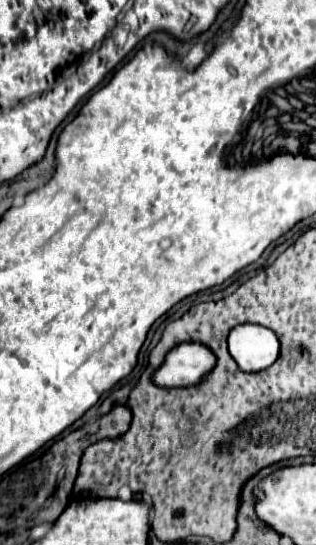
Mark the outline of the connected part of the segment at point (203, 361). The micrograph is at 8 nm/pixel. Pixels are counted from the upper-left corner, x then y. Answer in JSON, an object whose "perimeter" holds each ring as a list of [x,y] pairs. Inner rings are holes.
{"perimeter":[[[181,342],[177,346],[173,346],[167,354],[165,360],[159,368],[155,368],[151,382],[159,388],[189,388],[189,386],[197,386],[201,380],[205,380],[205,374],[209,374],[217,364],[217,356],[213,356],[213,352],[209,348],[205,348],[205,344],[201,342]]]}

